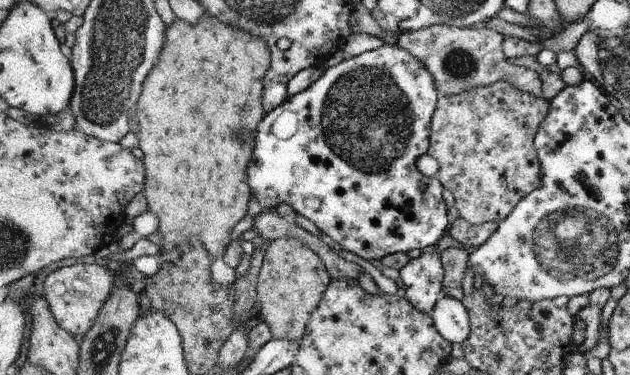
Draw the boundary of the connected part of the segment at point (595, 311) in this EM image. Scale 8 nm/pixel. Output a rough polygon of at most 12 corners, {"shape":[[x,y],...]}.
{"shape":[[601,288],[576,313],[572,340],[585,355],[602,331],[601,309],[611,297]]}

